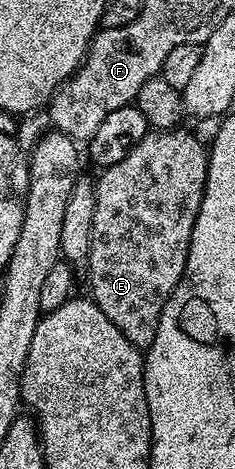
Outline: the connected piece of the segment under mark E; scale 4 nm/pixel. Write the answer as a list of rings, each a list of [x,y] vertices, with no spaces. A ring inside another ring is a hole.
[[[183,128],[157,129],[147,132],[145,139],[141,139],[141,143],[137,143],[137,147],[133,147],[133,151],[129,151],[129,155],[125,155],[125,159],[121,159],[121,163],[106,166],[100,172],[103,174],[94,182],[95,210],[93,211],[91,225],[91,249],[88,251],[85,264],[85,272],[87,271],[88,275],[91,276],[89,297],[97,307],[101,307],[101,311],[105,311],[105,315],[109,315],[109,323],[113,323],[113,327],[117,327],[117,331],[121,331],[121,335],[125,335],[125,339],[129,339],[129,343],[133,343],[141,351],[146,351],[153,343],[153,339],[157,335],[157,323],[161,319],[161,311],[165,307],[169,295],[175,290],[177,283],[183,277],[183,272],[187,266],[193,227],[201,207],[203,188],[207,182],[208,150],[189,130]]]

